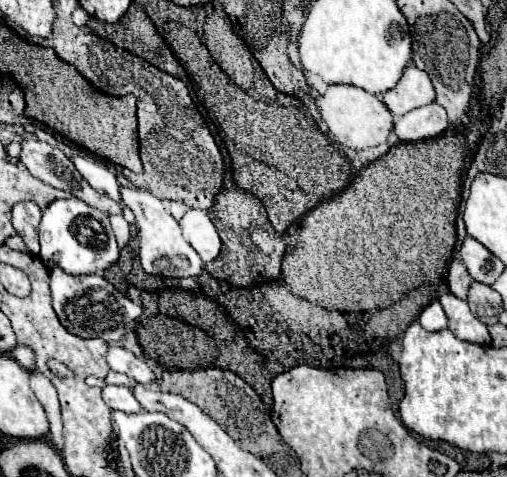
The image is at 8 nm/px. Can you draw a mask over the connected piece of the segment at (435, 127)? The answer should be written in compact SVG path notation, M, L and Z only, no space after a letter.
M439 103L413 109L395 119L395 133L401 141L425 141L441 137L449 129L449 119Z

